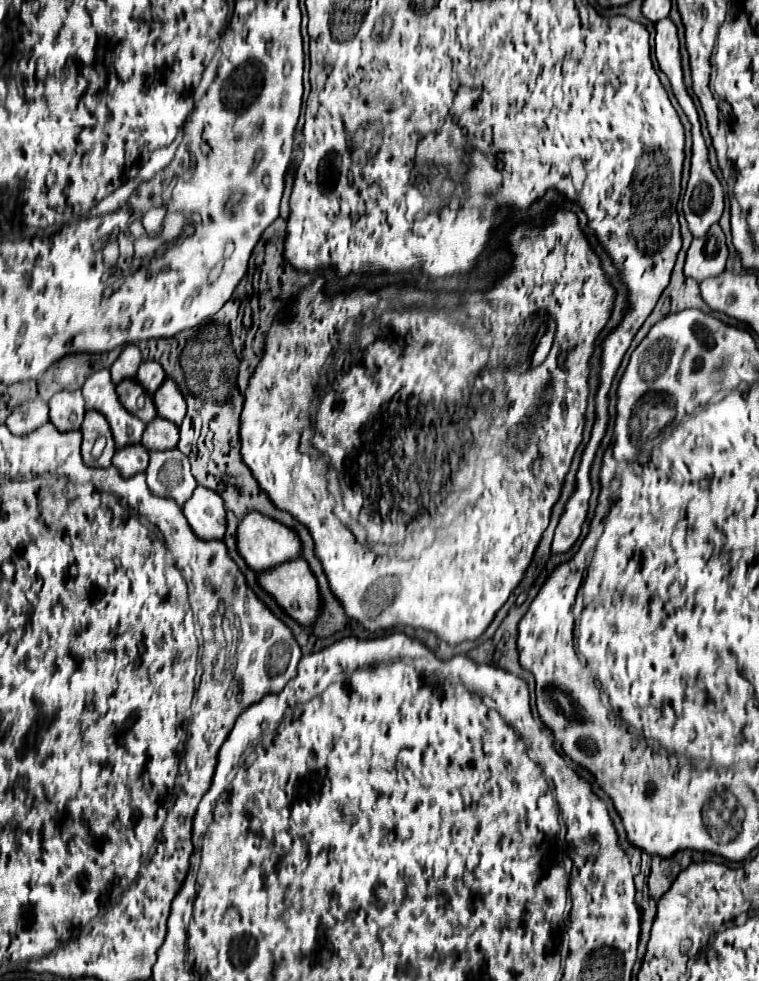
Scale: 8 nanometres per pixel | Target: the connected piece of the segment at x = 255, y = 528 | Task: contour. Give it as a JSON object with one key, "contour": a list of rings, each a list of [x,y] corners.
{"contour":[[[249,512],[243,516],[243,520],[237,526],[237,552],[245,560],[245,564],[253,572],[269,570],[281,562],[287,562],[289,558],[299,558],[301,554],[301,542],[293,530],[283,526],[281,522],[263,516],[259,512]]]}

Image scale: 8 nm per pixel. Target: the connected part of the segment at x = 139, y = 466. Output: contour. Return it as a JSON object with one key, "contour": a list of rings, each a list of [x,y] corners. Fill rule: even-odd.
{"contour":[[[141,444],[119,448],[113,456],[113,466],[119,470],[119,474],[123,478],[131,478],[131,476],[143,472],[147,468],[147,464],[149,464],[149,454]]]}

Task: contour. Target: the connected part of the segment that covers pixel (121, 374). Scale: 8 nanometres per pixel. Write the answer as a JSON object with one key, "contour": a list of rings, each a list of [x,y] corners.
{"contour":[[[129,344],[121,352],[121,356],[115,360],[115,364],[111,366],[111,378],[113,378],[113,382],[119,384],[123,380],[133,380],[141,362],[143,362],[143,358],[141,358],[139,348],[135,344]]]}

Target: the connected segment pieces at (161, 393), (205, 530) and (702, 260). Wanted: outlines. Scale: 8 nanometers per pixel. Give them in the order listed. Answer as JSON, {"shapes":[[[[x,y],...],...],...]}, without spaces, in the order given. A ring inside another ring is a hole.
{"shapes":[[[[167,378],[161,384],[161,388],[153,394],[153,402],[155,402],[159,418],[165,418],[165,420],[173,422],[175,426],[181,426],[181,422],[187,414],[187,404],[185,404],[181,390],[177,388],[177,384],[171,378]]],[[[197,486],[193,496],[183,504],[185,518],[193,532],[205,540],[221,540],[225,534],[225,506],[217,492]]],[[[713,224],[703,238],[693,238],[687,262],[685,262],[685,276],[703,282],[705,278],[719,276],[725,270],[727,260],[727,244],[725,234],[719,224]]]]}

